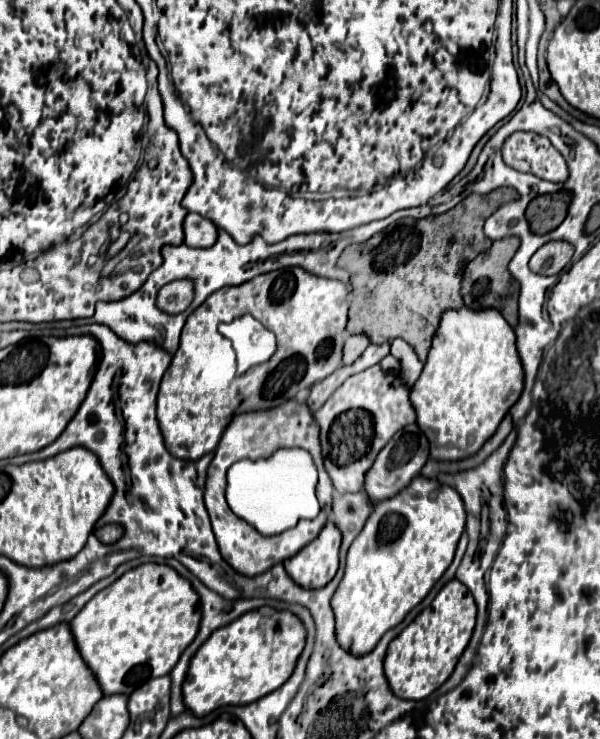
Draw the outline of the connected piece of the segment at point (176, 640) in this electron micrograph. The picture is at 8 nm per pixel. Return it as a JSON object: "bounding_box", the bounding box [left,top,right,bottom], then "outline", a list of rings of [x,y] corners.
{"bounding_box":[70,564,200,694],"outline":[[[140,564],[114,584],[100,590],[70,622],[76,646],[86,664],[96,674],[104,694],[132,694],[140,684],[150,678],[170,674],[180,660],[184,648],[192,644],[200,630],[200,596],[192,592],[192,584],[182,578],[174,568],[164,564]]]}

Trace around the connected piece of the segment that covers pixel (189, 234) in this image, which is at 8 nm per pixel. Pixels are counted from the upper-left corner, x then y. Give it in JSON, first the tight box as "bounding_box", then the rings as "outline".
{"bounding_box":[184,214,218,248],"outline":[[[188,214],[184,218],[184,244],[192,248],[208,248],[216,242],[216,238],[218,228],[210,220],[196,214]]]}

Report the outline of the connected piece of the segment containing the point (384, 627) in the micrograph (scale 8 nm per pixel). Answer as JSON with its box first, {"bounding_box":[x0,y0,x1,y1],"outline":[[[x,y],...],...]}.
{"bounding_box":[332,476,466,656],"outline":[[[416,476],[396,496],[374,504],[366,526],[348,550],[346,574],[332,596],[336,638],[346,650],[358,656],[370,652],[384,632],[400,624],[424,600],[452,564],[464,524],[466,512],[460,494],[426,476]]]}

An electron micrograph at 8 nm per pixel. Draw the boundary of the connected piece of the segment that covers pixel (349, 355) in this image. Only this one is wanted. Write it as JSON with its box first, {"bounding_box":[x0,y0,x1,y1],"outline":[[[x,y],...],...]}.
{"bounding_box":[344,334,370,364],"outline":[[[352,334],[346,338],[346,344],[344,344],[344,364],[352,364],[356,358],[360,358],[360,354],[368,348],[370,340],[368,336],[364,334]]]}

